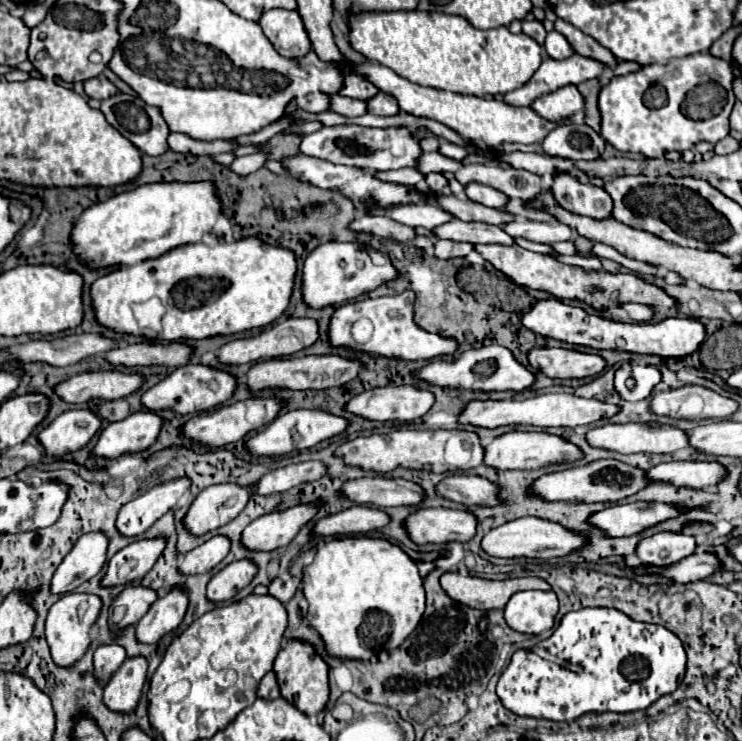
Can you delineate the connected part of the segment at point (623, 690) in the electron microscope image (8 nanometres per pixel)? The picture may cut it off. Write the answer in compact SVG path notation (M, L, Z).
M582 608L564 614L554 634L532 650L516 650L502 672L496 694L502 704L518 716L546 720L574 720L586 712L634 712L644 710L660 696L670 694L682 682L686 670L686 652L676 634L660 624L630 620L616 608Z

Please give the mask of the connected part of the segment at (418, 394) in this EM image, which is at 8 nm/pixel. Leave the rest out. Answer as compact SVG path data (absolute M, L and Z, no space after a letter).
M412 384L372 388L358 394L348 402L348 412L364 416L368 420L398 420L412 422L424 416L436 402L430 390L416 388Z

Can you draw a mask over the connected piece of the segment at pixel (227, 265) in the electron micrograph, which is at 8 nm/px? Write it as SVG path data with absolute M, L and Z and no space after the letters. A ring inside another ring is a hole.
M242 238L234 242L216 242L214 246L208 246L204 242L198 244L186 244L178 246L158 258L138 262L134 266L118 266L116 270L104 274L92 284L92 302L96 310L96 318L102 326L112 328L116 332L128 332L134 336L148 336L148 338L164 338L164 340L198 340L206 336L216 334L236 334L250 328L260 328L284 314L288 308L292 290L294 290L294 278L296 278L296 256L288 248L278 248L262 242L260 238ZM158 296L162 304L166 306L162 332L154 332L148 328L140 328L132 306L146 302L148 298Z

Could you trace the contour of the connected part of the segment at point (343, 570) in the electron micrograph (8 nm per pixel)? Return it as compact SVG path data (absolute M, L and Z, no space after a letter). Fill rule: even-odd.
M348 536L322 542L314 562L304 568L302 590L310 604L308 620L324 638L328 652L338 658L370 660L380 650L394 650L414 632L426 606L426 592L416 562L400 546L382 538Z

